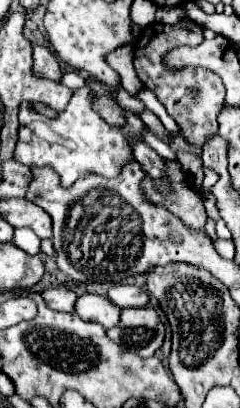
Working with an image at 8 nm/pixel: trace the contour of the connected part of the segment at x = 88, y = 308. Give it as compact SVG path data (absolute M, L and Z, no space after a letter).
M81 295L75 303L75 313L83 319L83 321L93 321L103 325L105 329L111 329L119 323L119 313L121 309L117 305L113 305L111 301L107 301L107 297L103 295Z

